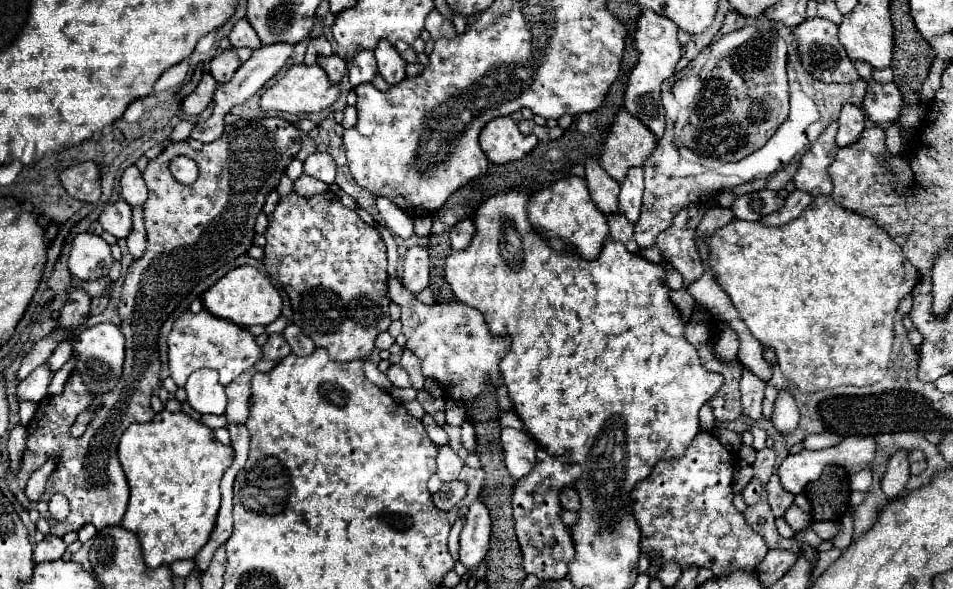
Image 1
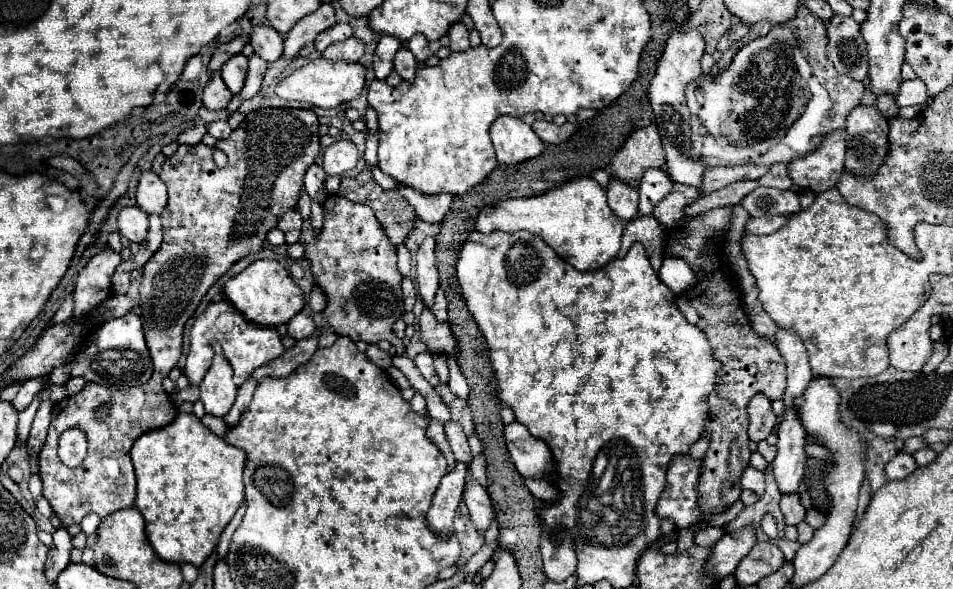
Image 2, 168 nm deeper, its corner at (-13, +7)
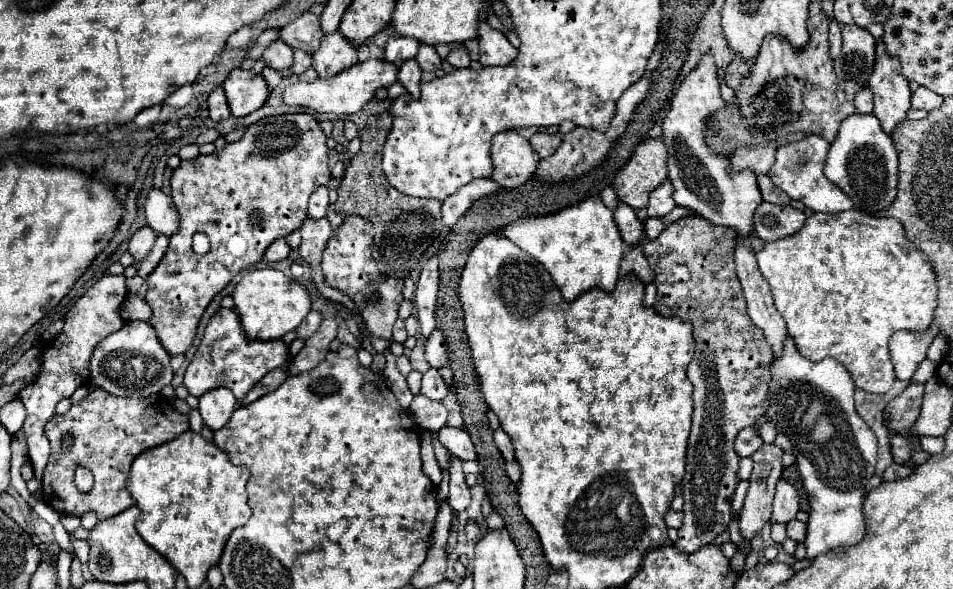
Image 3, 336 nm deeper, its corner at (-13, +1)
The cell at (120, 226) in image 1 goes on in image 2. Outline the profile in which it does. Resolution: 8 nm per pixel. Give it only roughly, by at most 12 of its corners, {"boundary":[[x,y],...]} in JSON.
{"boundary":[[124,206],[118,228],[130,242],[142,242],[148,214],[138,206]]}

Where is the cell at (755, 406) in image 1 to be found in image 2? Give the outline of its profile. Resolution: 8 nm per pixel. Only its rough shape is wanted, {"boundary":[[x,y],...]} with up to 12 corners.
{"boundary":[[754,396],[748,404],[748,436],[764,440],[776,414],[768,396]]}

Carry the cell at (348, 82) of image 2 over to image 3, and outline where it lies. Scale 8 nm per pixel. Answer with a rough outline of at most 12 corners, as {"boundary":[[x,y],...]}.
{"boundary":[[370,58],[332,78],[296,82],[288,106],[356,114],[398,78],[396,64]]}

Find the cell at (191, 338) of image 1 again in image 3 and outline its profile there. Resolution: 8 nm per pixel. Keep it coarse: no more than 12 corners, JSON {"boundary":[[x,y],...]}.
{"boundary":[[234,310],[210,320],[182,384],[242,400],[288,360],[282,340],[248,338]]}

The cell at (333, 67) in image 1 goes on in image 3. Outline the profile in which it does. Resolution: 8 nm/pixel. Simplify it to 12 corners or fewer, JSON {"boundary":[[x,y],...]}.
{"boundary":[[324,34],[312,68],[330,78],[358,62],[340,34]]}

